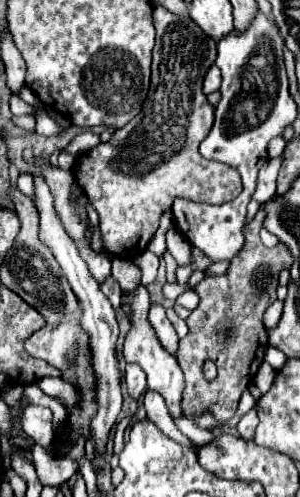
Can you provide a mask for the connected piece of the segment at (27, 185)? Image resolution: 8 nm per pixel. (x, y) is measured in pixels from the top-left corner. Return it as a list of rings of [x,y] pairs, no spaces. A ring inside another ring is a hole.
[[[21,174],[17,181],[17,187],[23,194],[31,198],[31,200],[35,199],[35,187],[31,174]]]

